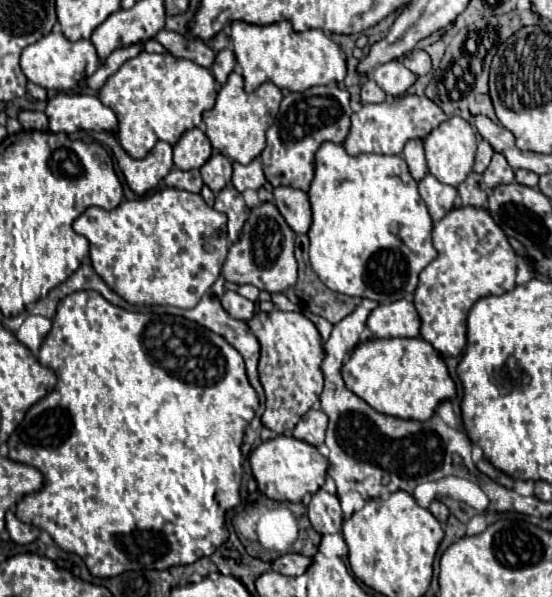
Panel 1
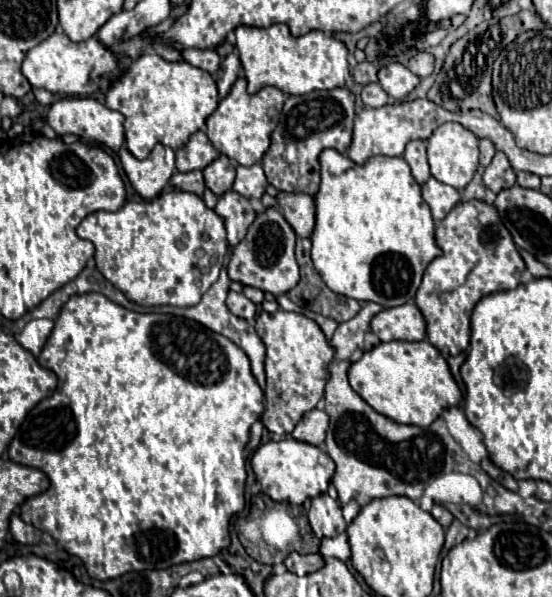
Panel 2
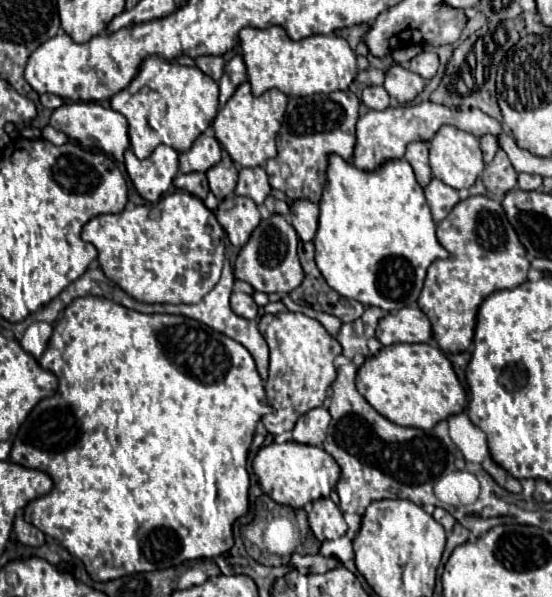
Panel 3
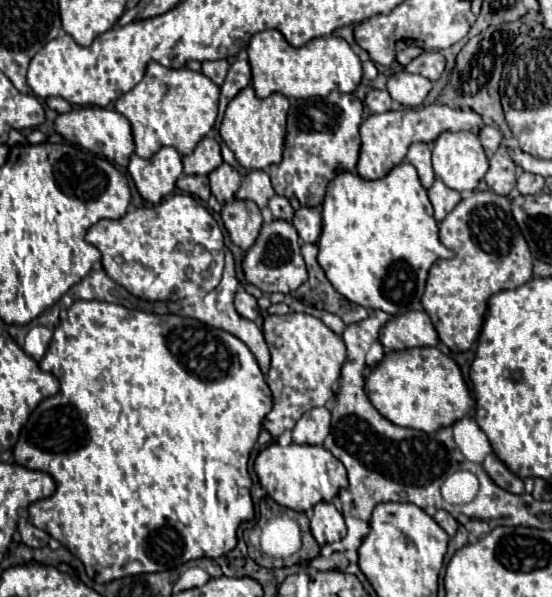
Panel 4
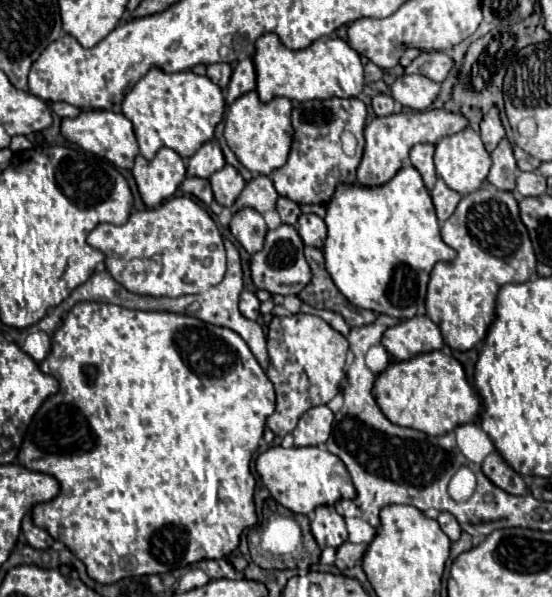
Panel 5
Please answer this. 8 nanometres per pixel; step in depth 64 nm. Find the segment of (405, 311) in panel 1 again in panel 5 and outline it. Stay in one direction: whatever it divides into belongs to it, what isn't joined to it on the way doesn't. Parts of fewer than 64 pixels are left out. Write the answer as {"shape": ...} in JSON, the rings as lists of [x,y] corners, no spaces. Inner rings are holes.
{"shape":[[[416,316],[388,328],[382,338],[382,346],[396,360],[410,360],[418,354],[428,354],[444,348],[440,328],[428,316]]]}

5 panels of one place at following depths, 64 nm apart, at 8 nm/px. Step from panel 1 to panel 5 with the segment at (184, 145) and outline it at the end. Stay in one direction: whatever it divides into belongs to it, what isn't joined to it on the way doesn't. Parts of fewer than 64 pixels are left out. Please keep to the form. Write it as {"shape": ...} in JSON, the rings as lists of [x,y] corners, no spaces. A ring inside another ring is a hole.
{"shape":[[[206,142],[194,156],[188,158],[186,174],[198,176],[198,178],[210,178],[214,172],[222,170],[226,164],[224,154],[220,150],[218,142]]]}

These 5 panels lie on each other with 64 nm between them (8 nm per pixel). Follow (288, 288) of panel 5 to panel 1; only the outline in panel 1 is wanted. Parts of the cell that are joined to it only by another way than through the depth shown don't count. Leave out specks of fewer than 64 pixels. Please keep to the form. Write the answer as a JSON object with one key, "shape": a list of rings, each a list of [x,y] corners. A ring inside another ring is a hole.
{"shape":[[[272,202],[252,208],[248,222],[244,224],[242,238],[230,246],[228,258],[222,266],[222,276],[234,284],[252,284],[270,294],[284,292],[296,284],[298,266],[294,258],[294,230],[286,224],[282,214]]]}

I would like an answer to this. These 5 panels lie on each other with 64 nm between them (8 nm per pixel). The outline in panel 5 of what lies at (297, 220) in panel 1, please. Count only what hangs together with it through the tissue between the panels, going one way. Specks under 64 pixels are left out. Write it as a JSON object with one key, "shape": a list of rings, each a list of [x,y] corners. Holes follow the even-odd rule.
{"shape":[[[302,214],[298,222],[298,234],[304,240],[306,246],[312,248],[322,248],[324,238],[328,234],[328,228],[324,226],[324,220],[316,214]]]}

